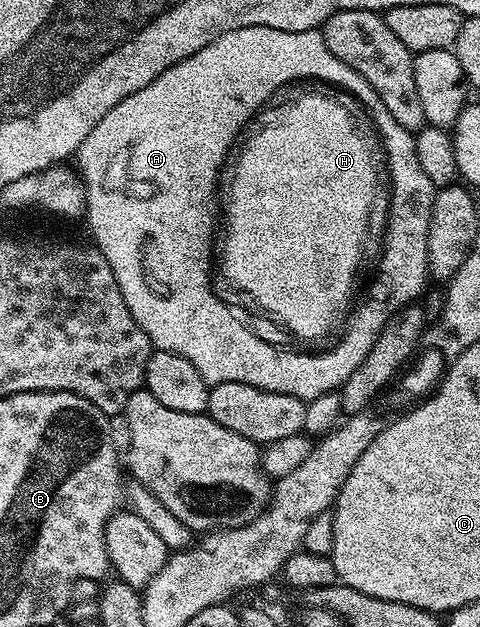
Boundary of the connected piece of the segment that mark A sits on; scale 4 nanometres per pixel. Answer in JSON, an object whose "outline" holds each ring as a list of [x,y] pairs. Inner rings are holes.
{"outline":[[[254,26],[253,28],[237,28],[217,36],[209,44],[205,44],[205,48],[201,48],[201,52],[193,52],[193,56],[173,64],[173,68],[161,72],[161,76],[157,76],[157,80],[153,80],[153,84],[145,84],[145,88],[141,88],[141,92],[133,92],[133,96],[125,96],[125,100],[121,100],[121,104],[109,108],[109,112],[105,112],[105,116],[101,116],[101,120],[97,120],[97,128],[93,128],[93,132],[89,132],[89,136],[85,136],[77,155],[77,161],[79,161],[77,163],[79,177],[82,178],[83,185],[87,188],[85,219],[87,218],[88,224],[91,225],[91,234],[95,237],[92,238],[94,245],[98,246],[99,251],[105,256],[105,260],[109,260],[109,268],[113,268],[113,276],[117,276],[117,288],[121,288],[121,296],[125,296],[125,304],[129,308],[133,320],[137,320],[137,324],[141,324],[145,336],[149,336],[155,350],[168,350],[189,360],[189,364],[193,364],[193,368],[197,368],[197,372],[201,372],[208,387],[230,382],[253,384],[269,388],[273,392],[285,392],[289,396],[297,396],[304,400],[338,391],[361,365],[361,360],[365,360],[365,356],[369,356],[369,348],[373,348],[373,344],[377,344],[377,336],[381,336],[381,328],[385,328],[387,321],[397,311],[403,309],[404,306],[412,305],[418,299],[415,297],[426,288],[427,282],[429,283],[427,237],[437,187],[433,184],[433,180],[429,180],[429,176],[421,169],[421,164],[417,160],[415,134],[401,128],[401,124],[397,124],[397,120],[393,120],[389,108],[385,108],[385,100],[381,100],[381,96],[377,96],[377,92],[373,92],[373,88],[369,88],[369,84],[356,70],[349,68],[349,64],[341,64],[341,60],[337,60],[337,56],[333,56],[333,52],[329,52],[329,44],[325,44],[319,30],[281,32],[277,28]],[[298,78],[316,78],[319,82],[332,82],[333,85],[348,90],[371,113],[371,118],[375,121],[376,128],[379,129],[379,138],[383,141],[383,150],[387,153],[387,170],[391,173],[391,215],[387,218],[387,239],[383,242],[383,259],[379,262],[379,290],[373,291],[371,298],[365,299],[360,304],[359,311],[356,312],[355,319],[351,322],[351,327],[343,334],[343,339],[332,350],[327,350],[324,354],[302,354],[301,351],[295,350],[296,348],[274,346],[261,340],[261,336],[254,334],[240,320],[238,313],[234,309],[231,311],[215,295],[215,290],[211,287],[211,241],[215,238],[215,185],[219,182],[219,169],[222,168],[223,161],[226,160],[227,153],[230,152],[231,145],[234,144],[235,137],[239,134],[239,129],[254,116],[255,110],[261,109],[274,96],[275,90],[297,81]]]}

